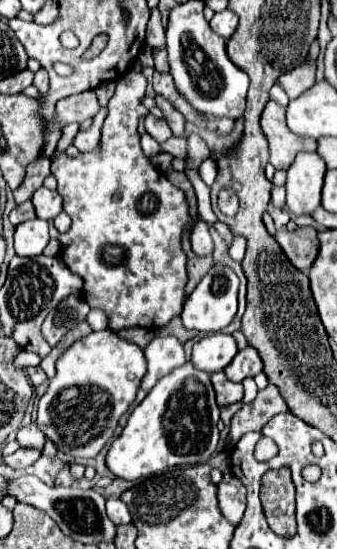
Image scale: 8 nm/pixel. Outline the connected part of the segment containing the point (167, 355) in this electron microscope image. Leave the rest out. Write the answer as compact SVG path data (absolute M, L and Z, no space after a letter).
M174 336L154 338L144 352L146 352L146 360L148 360L148 372L142 380L144 390L150 390L162 376L166 376L170 372L170 368L182 366L186 362L184 348Z

